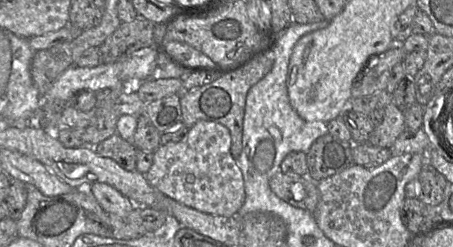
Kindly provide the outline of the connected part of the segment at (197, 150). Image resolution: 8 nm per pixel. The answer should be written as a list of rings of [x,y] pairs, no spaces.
[[[198,121],[180,142],[159,146],[145,177],[160,193],[185,206],[216,216],[236,216],[245,201],[245,188],[242,172],[231,154],[231,142],[224,125]]]

